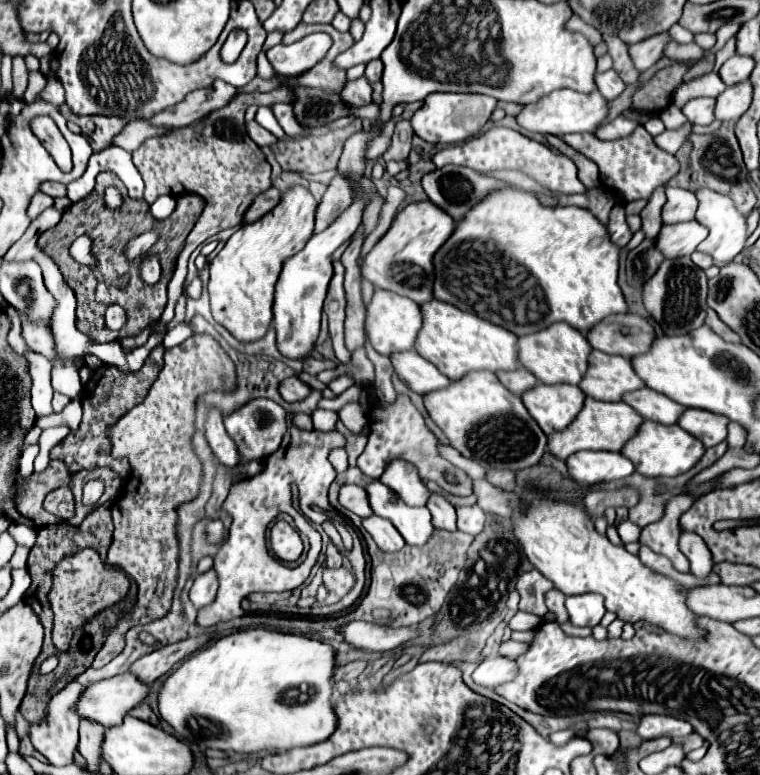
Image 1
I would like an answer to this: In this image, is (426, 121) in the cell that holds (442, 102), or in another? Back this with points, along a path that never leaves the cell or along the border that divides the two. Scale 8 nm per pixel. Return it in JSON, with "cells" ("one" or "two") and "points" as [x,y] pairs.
{"cells":"one","points":[[433,114]]}

